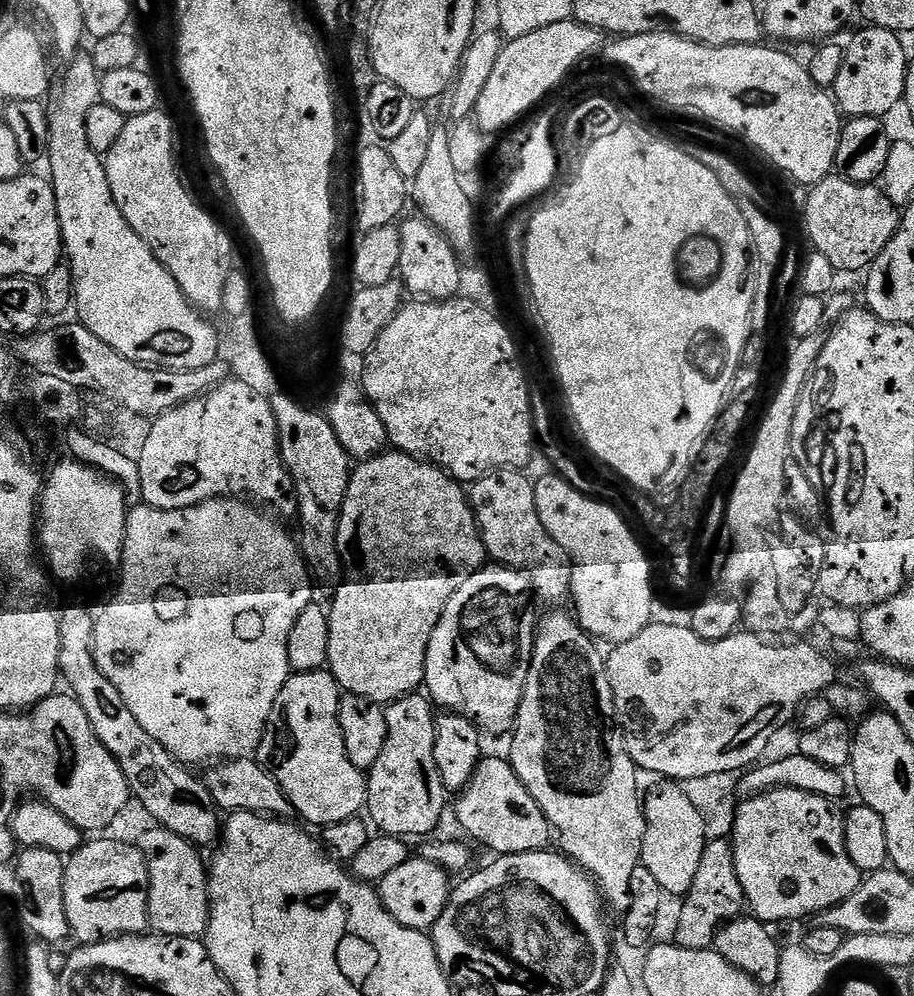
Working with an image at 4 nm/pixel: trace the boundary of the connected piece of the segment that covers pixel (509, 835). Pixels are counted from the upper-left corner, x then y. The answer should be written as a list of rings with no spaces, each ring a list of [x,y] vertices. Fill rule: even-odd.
[[[492,756],[481,759],[480,765],[474,770],[474,778],[459,793],[456,804],[456,820],[477,840],[485,844],[492,851],[492,854],[509,856],[510,854],[522,854],[523,852],[539,852],[549,847],[548,839],[553,839],[554,829],[548,819],[542,814],[538,802],[530,798],[530,790],[522,786],[518,774],[512,769],[507,759],[499,760]]]

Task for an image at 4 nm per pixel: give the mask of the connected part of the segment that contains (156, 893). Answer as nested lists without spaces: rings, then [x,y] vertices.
[[[151,827],[136,840],[147,864],[149,927],[157,935],[199,939],[207,932],[209,920],[207,865],[188,840],[165,828]]]

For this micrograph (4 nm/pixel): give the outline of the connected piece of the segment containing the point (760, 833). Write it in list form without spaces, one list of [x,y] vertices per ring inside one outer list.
[[[773,788],[769,791],[760,793],[759,796],[749,796],[735,809],[732,824],[732,836],[730,835],[730,843],[734,850],[734,866],[738,870],[738,882],[742,882],[742,890],[744,891],[744,899],[747,907],[750,909],[751,915],[758,920],[763,920],[769,926],[777,926],[776,924],[784,924],[787,920],[804,920],[815,918],[828,908],[838,906],[838,902],[842,902],[846,898],[850,898],[850,894],[854,894],[854,890],[858,890],[862,873],[858,866],[854,866],[854,862],[850,862],[850,854],[846,850],[844,841],[846,833],[844,833],[844,820],[836,813],[837,805],[831,800],[822,798],[818,794],[810,794],[806,790],[794,790],[793,788]]]

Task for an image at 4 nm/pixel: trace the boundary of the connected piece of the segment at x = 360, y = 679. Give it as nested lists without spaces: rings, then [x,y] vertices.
[[[385,450],[379,456],[357,463],[351,469],[344,509],[338,522],[336,541],[342,561],[342,579],[339,581],[341,584],[336,588],[336,597],[333,598],[332,604],[330,603],[328,608],[330,650],[326,668],[339,682],[345,693],[358,694],[362,698],[370,698],[370,702],[387,706],[400,700],[403,696],[413,695],[423,685],[426,650],[430,646],[430,638],[446,610],[446,602],[450,602],[450,598],[454,598],[454,594],[458,594],[458,590],[462,590],[466,578],[470,578],[478,569],[485,567],[489,555],[484,548],[484,540],[480,537],[480,525],[476,523],[476,515],[472,512],[469,493],[443,468],[438,468],[435,464],[419,456],[409,456],[407,452]]]

